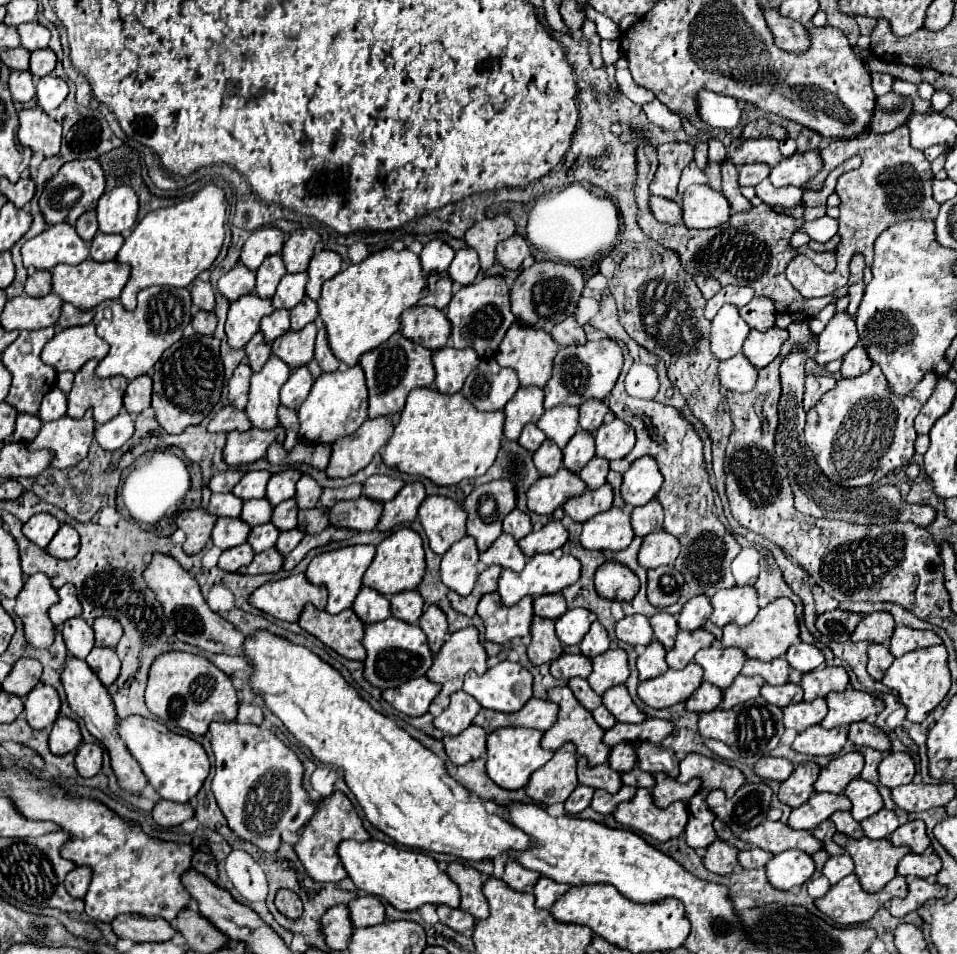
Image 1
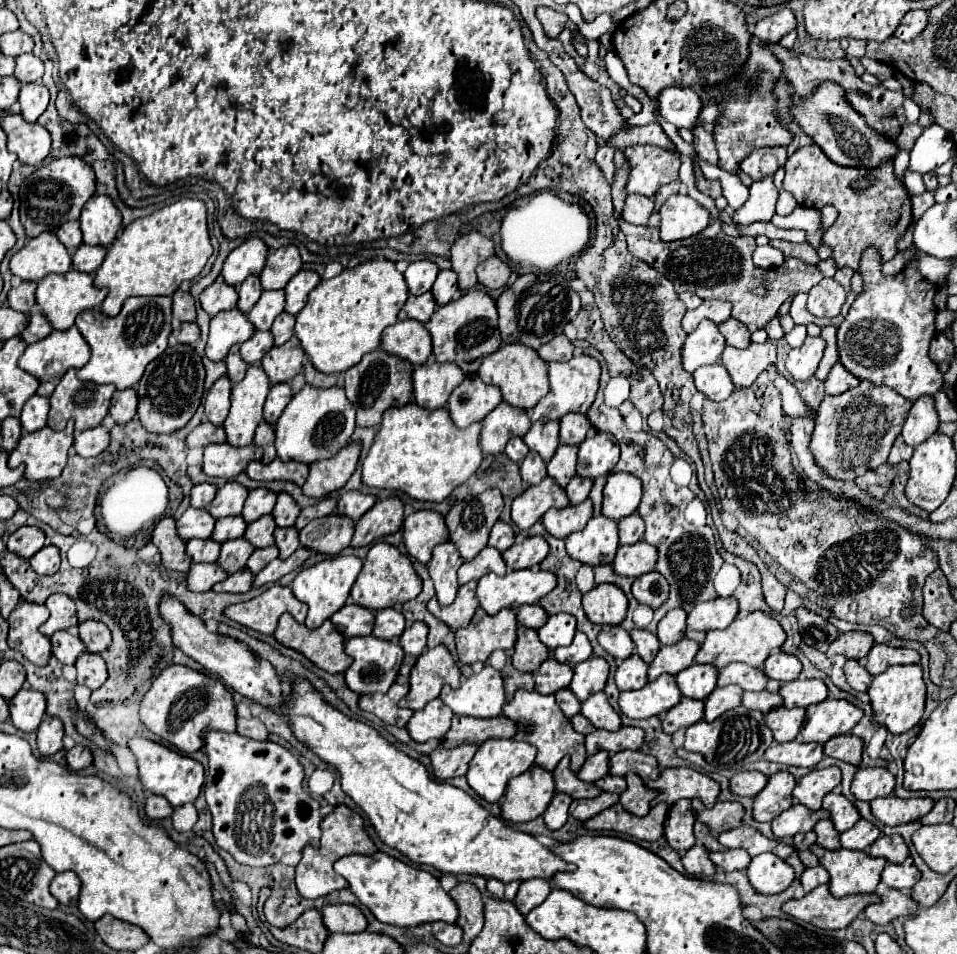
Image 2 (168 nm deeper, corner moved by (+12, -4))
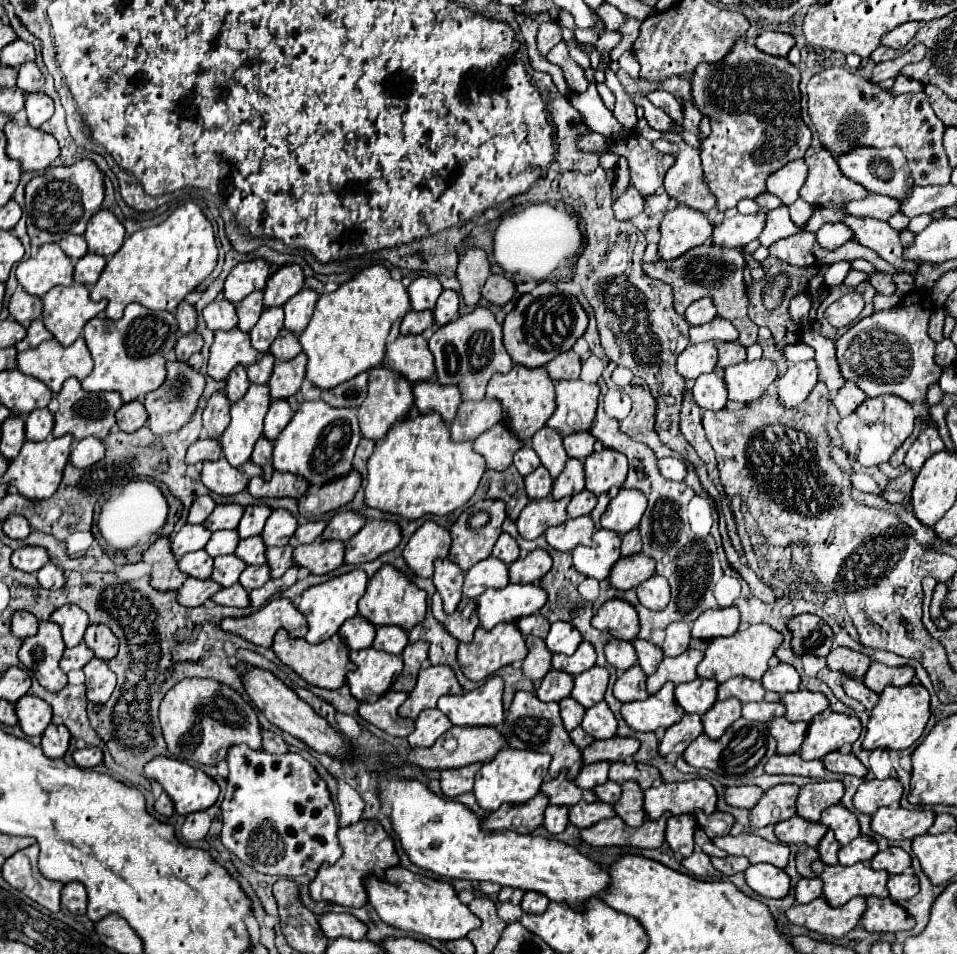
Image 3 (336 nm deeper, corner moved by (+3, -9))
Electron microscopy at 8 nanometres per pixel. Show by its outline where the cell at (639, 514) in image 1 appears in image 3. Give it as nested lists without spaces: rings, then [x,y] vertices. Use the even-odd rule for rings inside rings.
[[[633,529],[629,533],[625,533],[621,537],[621,557],[629,557],[629,555],[637,555],[641,551],[641,537],[639,537],[639,531]]]

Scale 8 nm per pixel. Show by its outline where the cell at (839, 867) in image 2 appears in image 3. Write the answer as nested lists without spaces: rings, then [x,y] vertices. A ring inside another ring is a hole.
[[[819,859],[811,865],[811,871],[823,881],[823,897],[831,907],[841,907],[849,899],[861,897],[887,897],[887,873],[873,871],[867,863],[855,863],[851,867],[825,865]]]

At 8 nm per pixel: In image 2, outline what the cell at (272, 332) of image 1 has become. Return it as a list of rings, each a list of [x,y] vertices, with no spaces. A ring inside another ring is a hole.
[[[256,330],[242,346],[240,354],[248,364],[256,364],[262,360],[262,356],[274,346],[274,338],[270,330]]]

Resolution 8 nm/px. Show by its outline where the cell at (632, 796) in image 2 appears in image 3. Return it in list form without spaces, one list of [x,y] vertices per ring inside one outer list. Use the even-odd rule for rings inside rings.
[[[627,781],[621,785],[621,799],[613,805],[617,817],[621,817],[629,827],[641,827],[645,819],[643,811],[643,791],[635,781]]]

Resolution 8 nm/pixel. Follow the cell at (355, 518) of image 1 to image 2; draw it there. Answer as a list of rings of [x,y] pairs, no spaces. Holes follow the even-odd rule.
[[[332,512],[324,518],[308,522],[308,526],[300,530],[300,542],[302,546],[308,546],[324,554],[338,554],[340,550],[350,546],[352,530],[354,530],[352,518],[348,520],[342,514]]]

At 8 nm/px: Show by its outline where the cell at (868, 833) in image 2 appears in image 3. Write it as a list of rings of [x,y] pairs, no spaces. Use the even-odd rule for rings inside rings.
[[[859,835],[853,839],[849,845],[839,849],[839,863],[841,865],[855,865],[855,863],[865,863],[871,861],[873,855],[877,853],[877,843],[873,837],[863,837]]]

